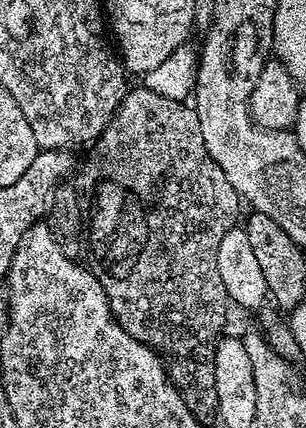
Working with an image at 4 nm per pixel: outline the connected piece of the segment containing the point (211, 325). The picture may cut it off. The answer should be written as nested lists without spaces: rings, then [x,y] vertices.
[[[144,84],[138,85],[138,90],[130,89],[125,99],[119,104],[113,119],[107,124],[101,137],[95,143],[97,149],[97,170],[101,173],[101,183],[93,194],[93,211],[87,214],[87,242],[96,247],[98,254],[112,267],[113,275],[117,275],[120,282],[105,282],[112,294],[113,302],[131,302],[131,304],[115,304],[119,308],[127,308],[129,322],[127,326],[133,326],[137,337],[145,338],[166,349],[169,364],[169,376],[173,379],[173,385],[186,395],[192,396],[197,391],[197,386],[209,386],[209,382],[215,384],[215,354],[216,346],[223,337],[221,329],[225,326],[225,309],[230,309],[231,303],[227,296],[227,288],[223,288],[223,279],[219,276],[219,243],[223,236],[227,236],[229,230],[238,225],[237,217],[241,214],[243,199],[240,194],[231,188],[231,180],[223,176],[223,168],[211,160],[207,152],[207,144],[203,144],[203,131],[199,128],[199,116],[188,101],[167,99],[158,92],[153,92]]]

